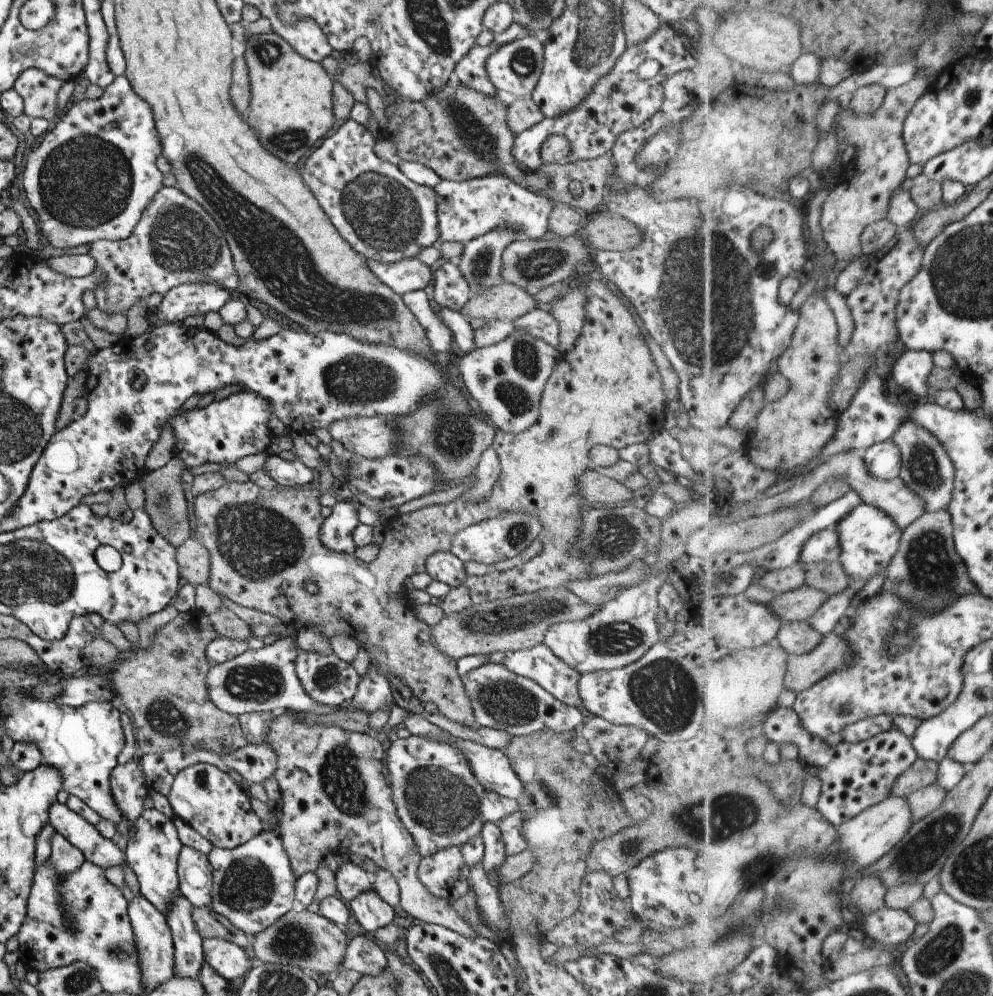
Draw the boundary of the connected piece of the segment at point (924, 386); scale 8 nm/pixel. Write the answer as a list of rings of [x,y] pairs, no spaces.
[[[908,349],[894,366],[894,379],[898,384],[918,396],[918,398],[927,397],[930,399],[933,390],[928,386],[928,378],[934,370],[934,354],[930,351],[910,350]]]

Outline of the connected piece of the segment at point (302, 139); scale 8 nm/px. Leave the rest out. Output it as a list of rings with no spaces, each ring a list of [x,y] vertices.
[[[274,32],[248,36],[244,43],[246,46],[244,58],[248,62],[252,82],[252,98],[250,98],[252,112],[248,116],[248,124],[258,130],[260,142],[264,142],[266,150],[270,150],[288,164],[296,164],[304,154],[307,157],[337,127],[333,114],[332,78],[328,76],[321,63],[303,58]]]

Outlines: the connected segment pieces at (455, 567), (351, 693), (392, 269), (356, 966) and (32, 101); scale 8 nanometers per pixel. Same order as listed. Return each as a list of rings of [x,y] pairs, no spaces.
[[[451,551],[434,552],[426,558],[426,573],[431,581],[441,581],[451,588],[460,586],[466,578],[464,563],[460,561]]]
[[[300,651],[294,662],[296,662],[294,666],[296,674],[304,691],[318,704],[339,706],[356,695],[361,676],[353,668],[352,663],[340,660],[334,652],[326,655],[319,652]]]
[[[362,258],[368,262],[374,276],[400,296],[412,290],[425,290],[432,281],[430,267],[416,258],[404,258],[391,264]]]
[[[360,934],[350,942],[344,952],[342,969],[351,969],[361,976],[378,976],[389,965],[389,958],[376,940]]]
[[[33,67],[18,76],[13,88],[24,100],[25,115],[31,119],[41,117],[55,122],[58,92],[63,85],[62,80],[48,76],[44,70]]]

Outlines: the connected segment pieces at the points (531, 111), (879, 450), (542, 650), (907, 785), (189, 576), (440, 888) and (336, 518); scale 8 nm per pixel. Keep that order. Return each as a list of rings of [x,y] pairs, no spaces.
[[[511,98],[507,108],[506,125],[516,136],[538,124],[543,116],[536,102],[531,98]]]
[[[893,440],[872,446],[864,453],[864,458],[870,474],[880,480],[900,478],[904,470],[902,450]]]
[[[544,643],[536,644],[534,648],[530,648],[529,650],[496,652],[486,658],[486,663],[506,666],[510,672],[514,672],[516,675],[534,680],[538,686],[544,688],[546,692],[550,692],[554,698],[566,705],[575,708],[580,708],[580,705],[582,705],[579,688],[579,681],[582,674],[566,662],[563,662],[560,658],[557,658]]]
[[[919,758],[912,769],[896,780],[892,796],[908,799],[913,793],[933,786],[938,781],[940,766],[938,762],[928,762],[924,758]]]
[[[186,540],[176,552],[179,577],[183,582],[208,585],[210,582],[210,554],[198,540]]]
[[[448,846],[420,860],[418,880],[428,894],[452,904],[471,890],[469,870],[462,858],[461,846]]]
[[[341,499],[332,508],[332,514],[324,520],[320,530],[320,542],[334,552],[354,555],[355,543],[352,532],[361,523],[358,518],[359,504],[350,499]]]

